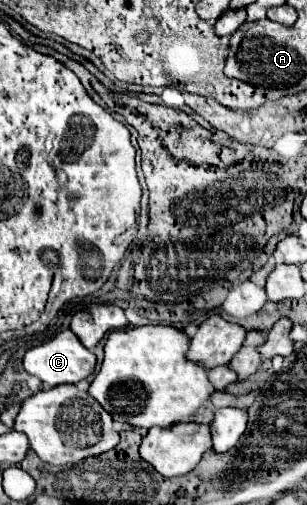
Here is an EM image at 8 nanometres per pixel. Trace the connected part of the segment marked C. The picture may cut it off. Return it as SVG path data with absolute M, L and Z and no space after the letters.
M66 329L62 333L58 333L54 339L26 351L24 355L24 369L38 377L42 383L46 383L48 387L56 387L56 385L64 385L64 383L78 383L82 379L88 379L94 373L96 367L96 355L90 349L84 349L84 345L80 345L80 341L76 339L76 335Z

